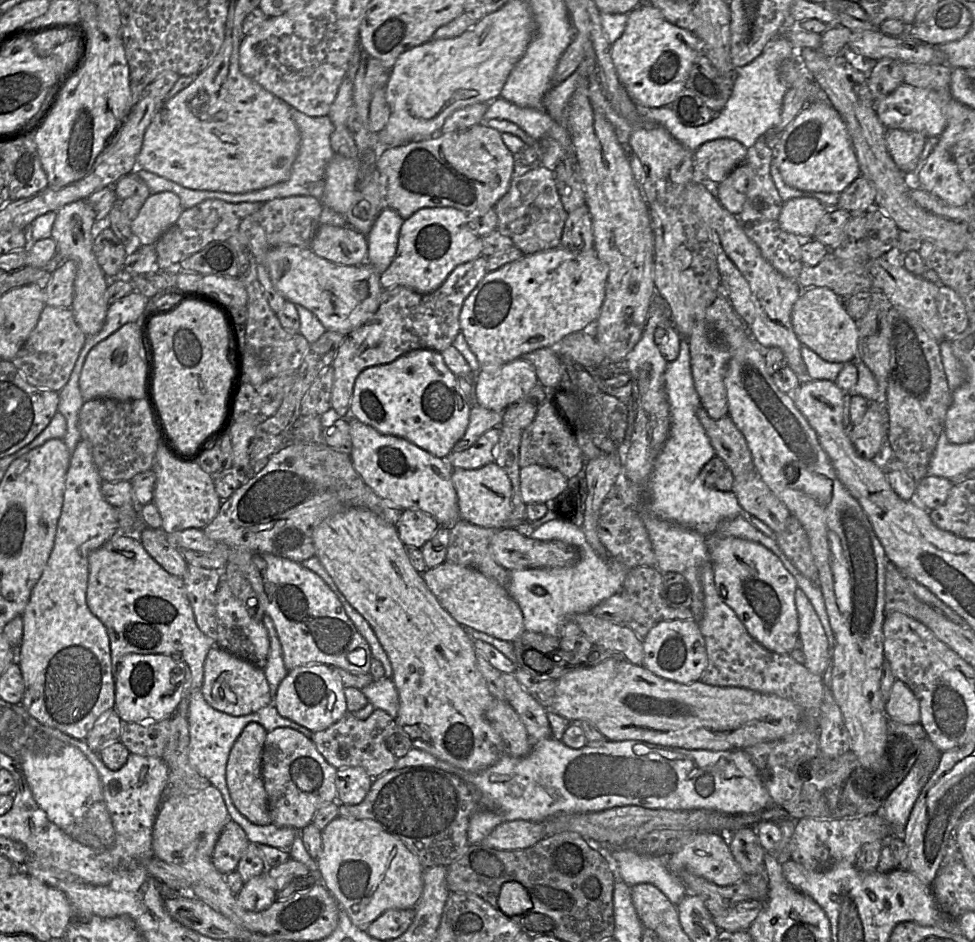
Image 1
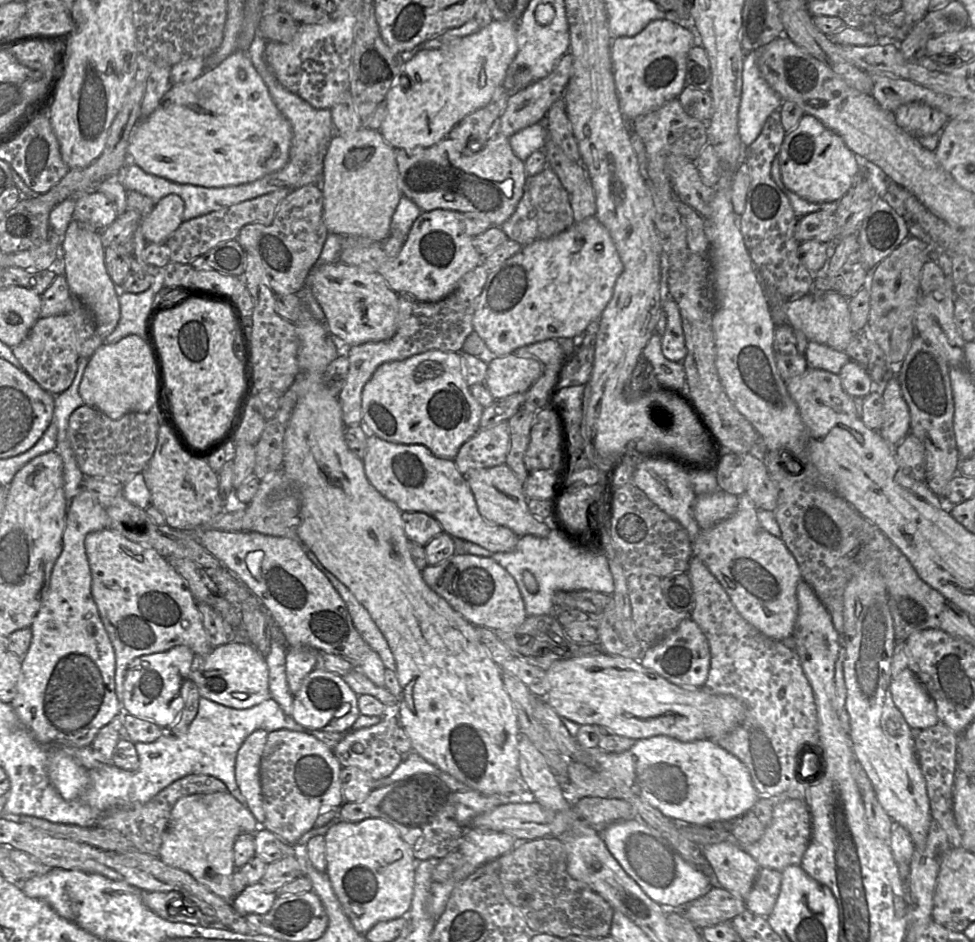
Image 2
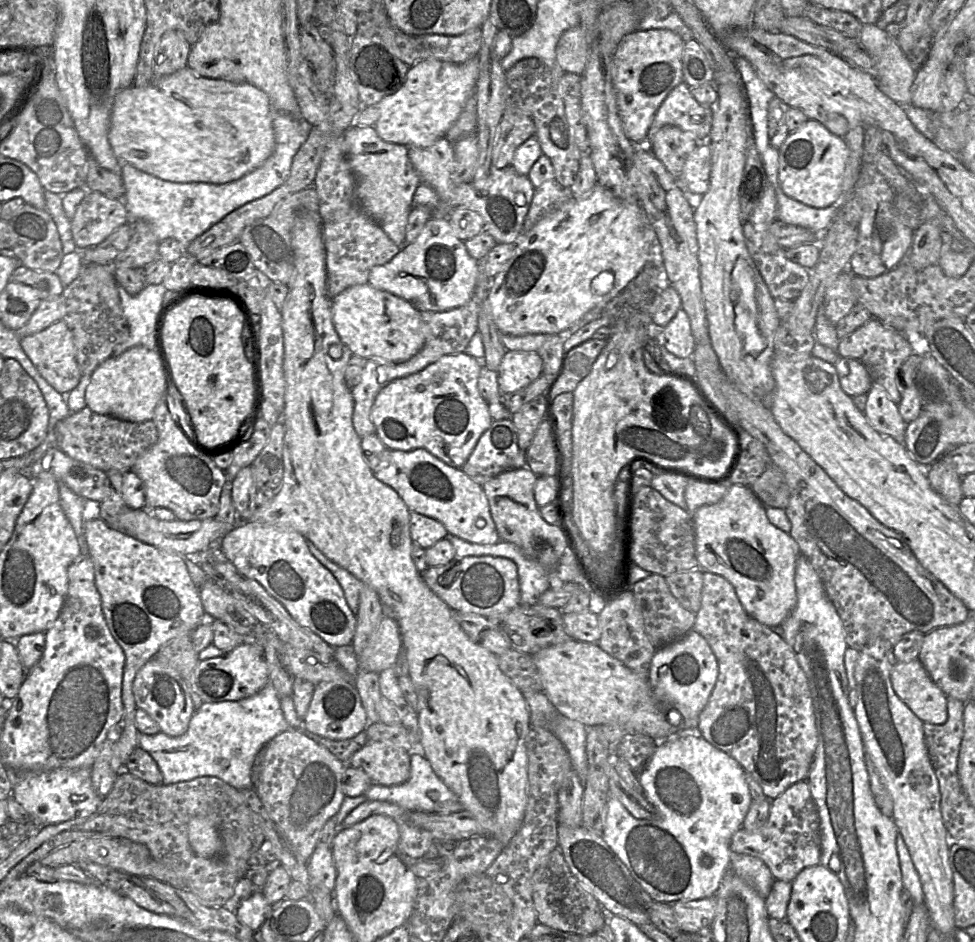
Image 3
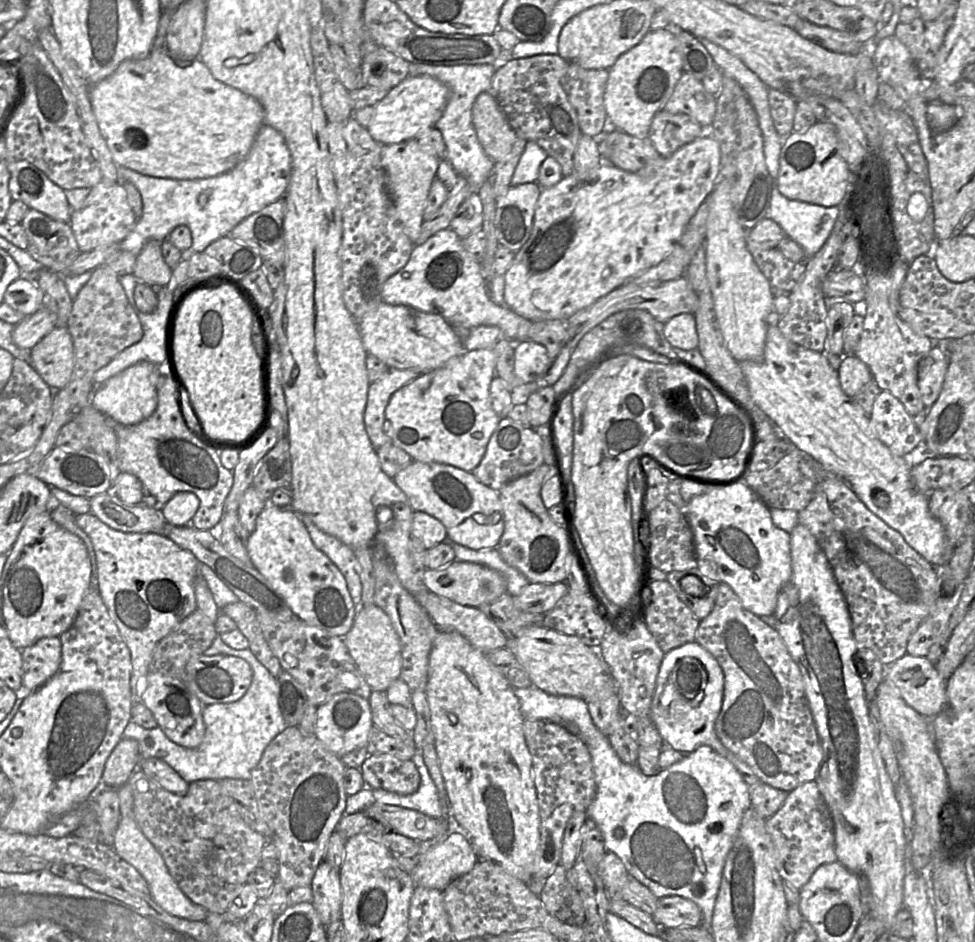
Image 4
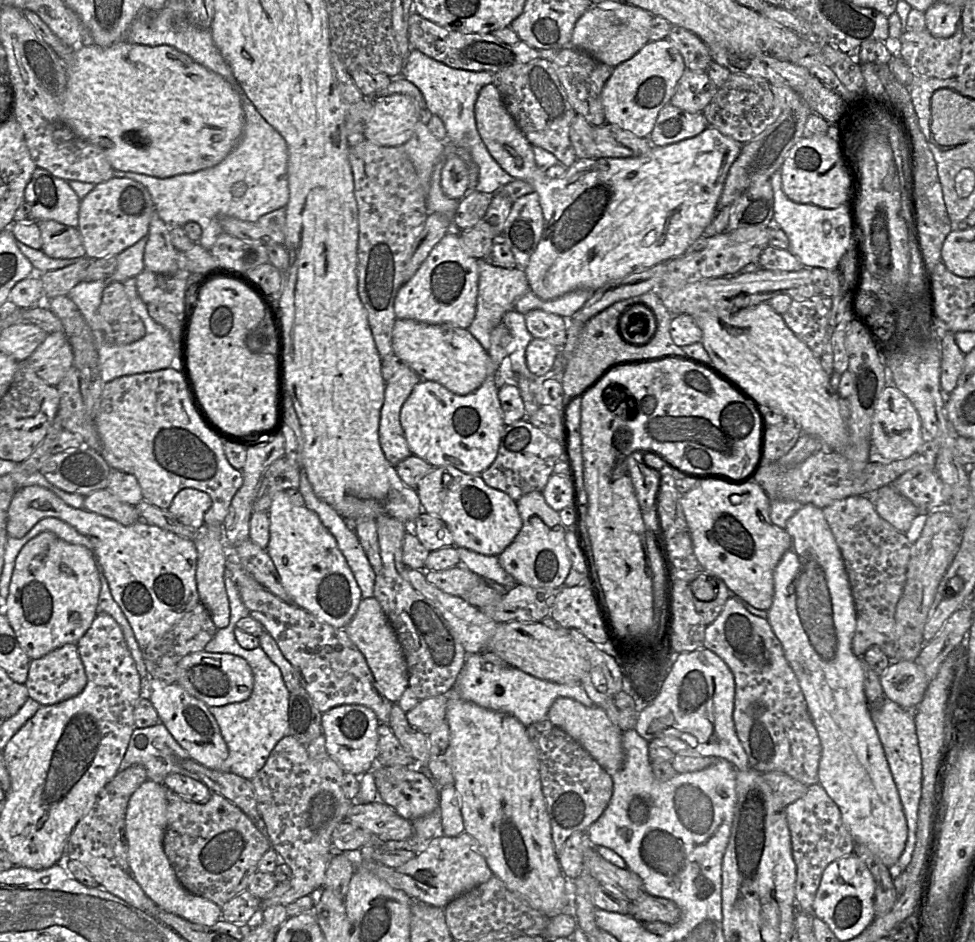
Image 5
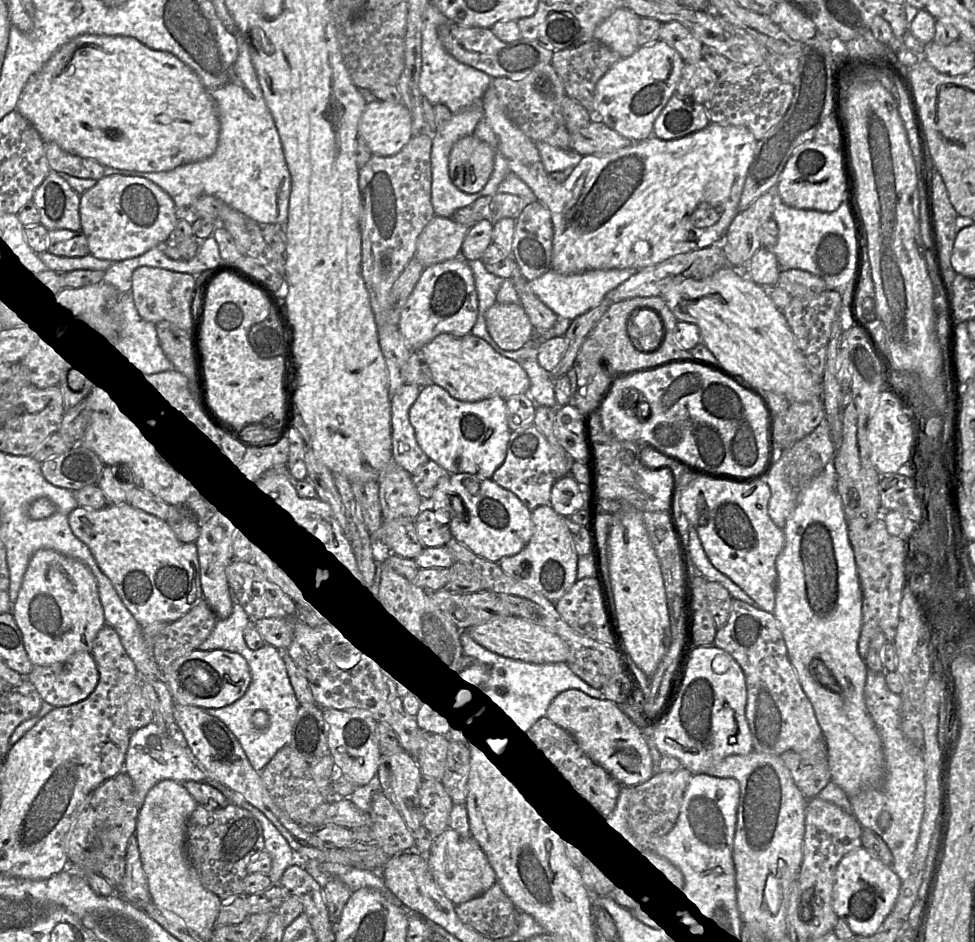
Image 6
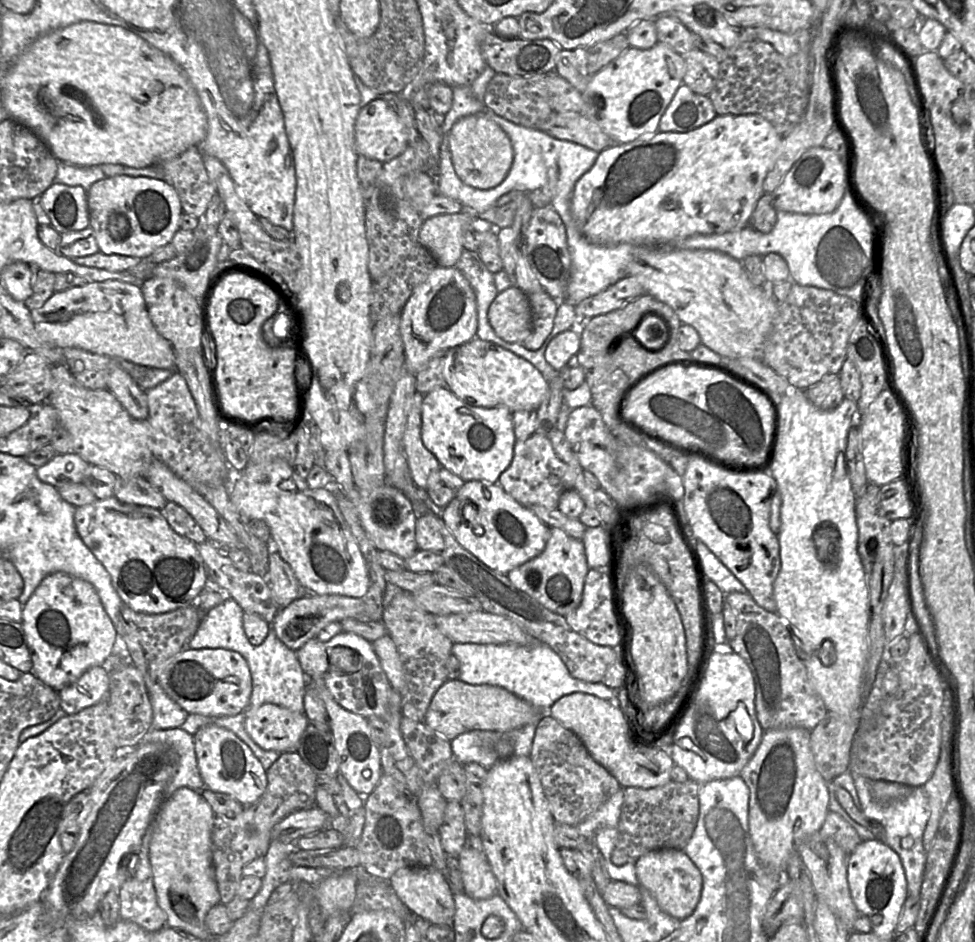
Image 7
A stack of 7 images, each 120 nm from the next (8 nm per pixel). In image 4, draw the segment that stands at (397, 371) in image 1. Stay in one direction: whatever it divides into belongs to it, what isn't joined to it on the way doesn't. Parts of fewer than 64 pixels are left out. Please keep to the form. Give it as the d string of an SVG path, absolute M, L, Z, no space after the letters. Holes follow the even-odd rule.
M492 349L467 351L451 358L438 369L422 373L398 389L385 409L392 444L403 449L415 461L451 465L472 472L481 462L488 442L501 419L492 407L489 391L491 381L496 376L495 367L496 357Z

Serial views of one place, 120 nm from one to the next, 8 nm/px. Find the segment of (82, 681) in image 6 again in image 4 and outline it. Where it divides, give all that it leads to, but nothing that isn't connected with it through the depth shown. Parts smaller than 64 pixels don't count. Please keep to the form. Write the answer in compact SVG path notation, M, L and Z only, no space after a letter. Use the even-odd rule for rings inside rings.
M45 637L21 650L23 659L23 687L16 692L24 699L39 689L57 673L61 663L61 642L59 637Z

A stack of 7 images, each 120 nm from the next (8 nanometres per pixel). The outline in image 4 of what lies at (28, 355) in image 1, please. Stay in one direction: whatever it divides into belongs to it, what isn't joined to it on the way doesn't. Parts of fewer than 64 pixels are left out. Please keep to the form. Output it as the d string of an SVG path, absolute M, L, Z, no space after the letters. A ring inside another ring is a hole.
M55 326L31 350L31 365L53 390L61 390L71 379L74 352L66 327Z

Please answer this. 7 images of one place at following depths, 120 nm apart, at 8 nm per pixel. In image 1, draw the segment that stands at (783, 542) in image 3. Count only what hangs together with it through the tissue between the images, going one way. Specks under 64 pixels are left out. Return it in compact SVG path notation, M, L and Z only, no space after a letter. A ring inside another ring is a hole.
M707 536L714 582L725 604L734 610L750 636L769 651L790 654L799 645L795 578L765 546L732 536Z

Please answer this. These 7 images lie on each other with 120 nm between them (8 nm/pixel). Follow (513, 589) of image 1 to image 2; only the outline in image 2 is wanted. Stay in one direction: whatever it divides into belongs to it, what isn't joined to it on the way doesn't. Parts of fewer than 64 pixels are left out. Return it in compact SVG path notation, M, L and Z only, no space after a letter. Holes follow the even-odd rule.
M552 529L546 537L521 536L515 549L510 552L491 552L472 542L459 538L453 539L455 554L490 557L513 576L522 594L527 616L555 615L553 596L560 590L592 590L611 595L615 589L606 556L601 551L584 551L572 547L556 529ZM526 570L537 582L536 592L528 590L523 582L523 574Z

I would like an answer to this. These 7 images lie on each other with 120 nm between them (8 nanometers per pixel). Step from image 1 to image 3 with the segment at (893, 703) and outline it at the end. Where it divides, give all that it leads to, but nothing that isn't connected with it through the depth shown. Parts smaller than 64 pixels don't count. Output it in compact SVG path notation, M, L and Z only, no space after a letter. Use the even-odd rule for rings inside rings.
M918 658L909 662L893 661L891 682L899 698L924 723L947 721L947 696Z

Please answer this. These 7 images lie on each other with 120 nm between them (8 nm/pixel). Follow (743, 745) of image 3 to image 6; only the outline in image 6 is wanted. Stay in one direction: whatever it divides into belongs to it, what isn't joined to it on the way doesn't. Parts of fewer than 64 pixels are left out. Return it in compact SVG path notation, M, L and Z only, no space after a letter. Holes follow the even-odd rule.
M733 599L728 622L722 629L717 630L714 646L729 653L745 674L747 685L745 715L751 730L754 751L780 756L787 751L803 752L817 740L823 739L823 733L813 706L803 691L789 660L780 625L773 613L768 613L741 600Z

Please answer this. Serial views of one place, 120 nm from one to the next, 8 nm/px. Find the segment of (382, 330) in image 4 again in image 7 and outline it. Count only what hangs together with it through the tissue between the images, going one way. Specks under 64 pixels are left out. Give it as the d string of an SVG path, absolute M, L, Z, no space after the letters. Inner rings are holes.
M478 337L444 353L445 387L463 402L481 408L506 407L511 412L536 411L543 402L549 383L530 362Z

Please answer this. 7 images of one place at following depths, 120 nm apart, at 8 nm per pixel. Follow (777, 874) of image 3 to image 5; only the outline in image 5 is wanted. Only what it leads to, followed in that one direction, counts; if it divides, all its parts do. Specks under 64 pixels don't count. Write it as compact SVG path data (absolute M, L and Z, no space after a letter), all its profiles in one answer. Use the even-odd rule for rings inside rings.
M820 784L809 786L803 797L788 805L786 817L797 870L796 903L802 913L813 916L813 902L824 870L831 862L854 853L856 843L843 822L839 807Z

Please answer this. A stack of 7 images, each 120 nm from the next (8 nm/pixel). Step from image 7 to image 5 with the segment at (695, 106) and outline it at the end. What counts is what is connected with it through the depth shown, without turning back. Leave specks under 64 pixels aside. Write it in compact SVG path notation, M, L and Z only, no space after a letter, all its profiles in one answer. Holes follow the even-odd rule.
M668 103L659 111L650 139L654 146L667 146L692 138L708 126L702 112L691 113Z

